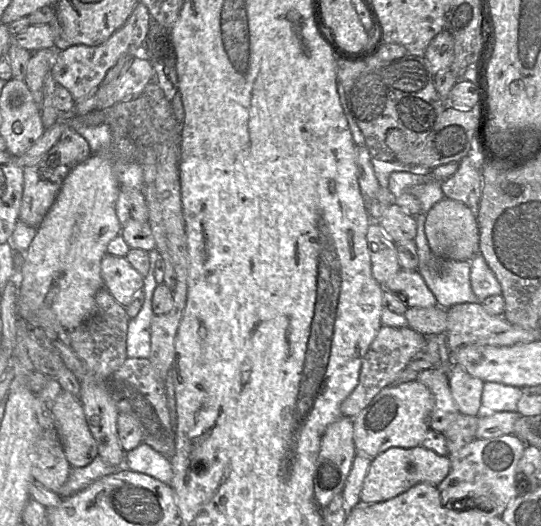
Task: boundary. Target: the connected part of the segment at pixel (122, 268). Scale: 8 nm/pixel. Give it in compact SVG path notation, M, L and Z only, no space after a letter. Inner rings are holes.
M106 253L100 263L100 274L105 287L115 300L127 307L134 296L143 291L144 277L126 257Z

